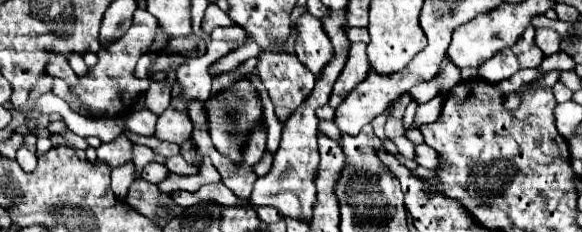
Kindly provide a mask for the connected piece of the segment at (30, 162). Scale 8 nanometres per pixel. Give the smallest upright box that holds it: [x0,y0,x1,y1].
[16,145,36,171]

